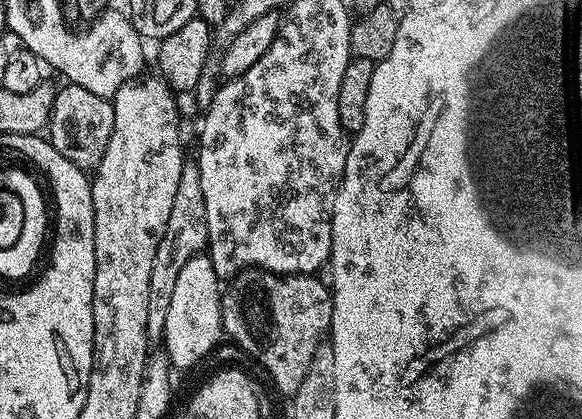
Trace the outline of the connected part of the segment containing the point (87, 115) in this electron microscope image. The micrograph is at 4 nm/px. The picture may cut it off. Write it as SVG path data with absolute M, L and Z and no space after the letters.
M66 83L64 87L57 88L47 125L47 139L59 154L63 154L63 158L75 162L75 166L96 170L103 154L107 154L107 142L111 142L111 130L115 126L113 105L106 97L83 90L83 86Z

